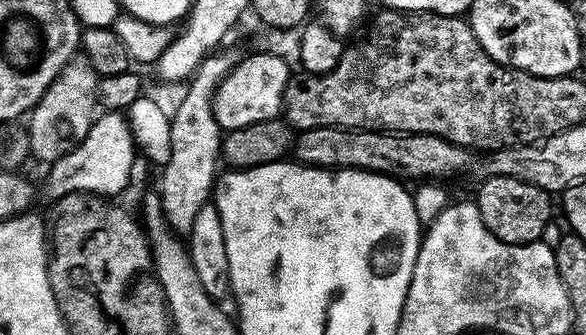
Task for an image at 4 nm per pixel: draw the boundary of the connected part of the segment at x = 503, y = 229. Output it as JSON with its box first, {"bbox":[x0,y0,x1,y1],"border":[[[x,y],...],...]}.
{"bbox":[474,176,552,244],"border":[[[488,176],[474,202],[482,214],[482,222],[496,237],[507,244],[535,244],[548,228],[552,216],[549,193],[530,182],[509,176]]]}

